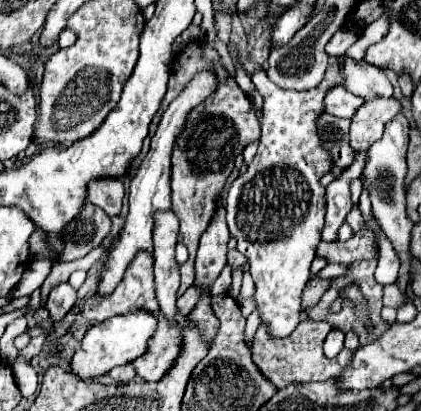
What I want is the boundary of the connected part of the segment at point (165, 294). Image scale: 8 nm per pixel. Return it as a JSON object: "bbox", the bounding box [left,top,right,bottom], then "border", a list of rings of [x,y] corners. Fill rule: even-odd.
{"bbox":[154,209,180,321],"border":[[[172,209],[156,211],[154,215],[154,273],[156,297],[160,311],[172,321],[176,315],[176,291],[180,285],[178,263],[174,261],[174,247],[178,241],[178,217]]]}

